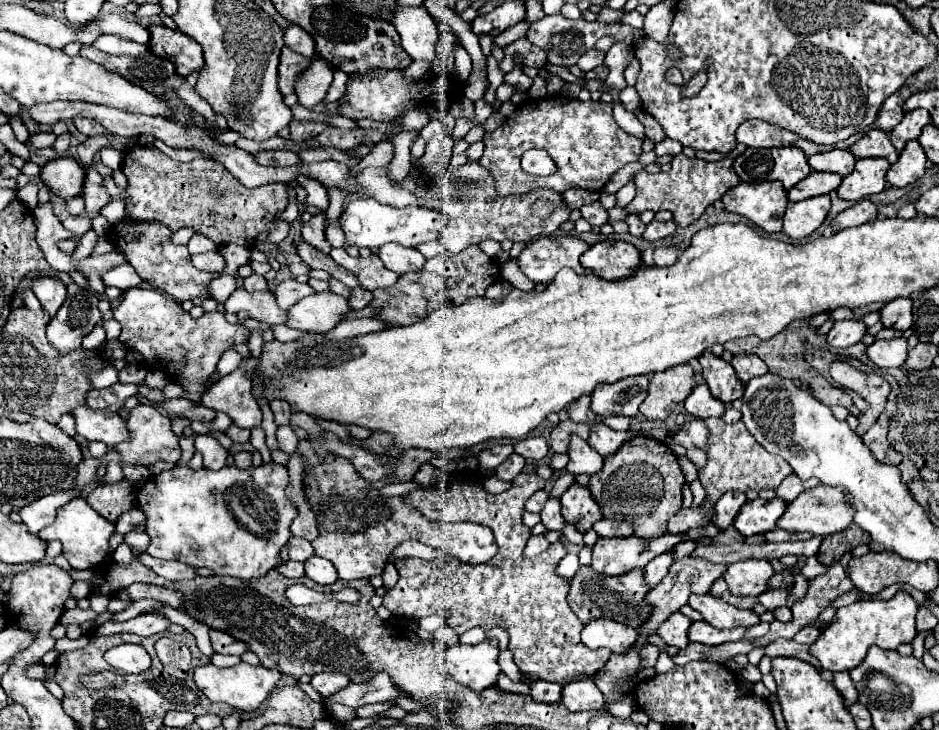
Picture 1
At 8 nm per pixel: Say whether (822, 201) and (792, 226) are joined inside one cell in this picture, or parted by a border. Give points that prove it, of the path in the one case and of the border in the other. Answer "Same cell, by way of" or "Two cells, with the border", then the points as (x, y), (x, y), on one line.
Same cell, by way of (804, 209)

